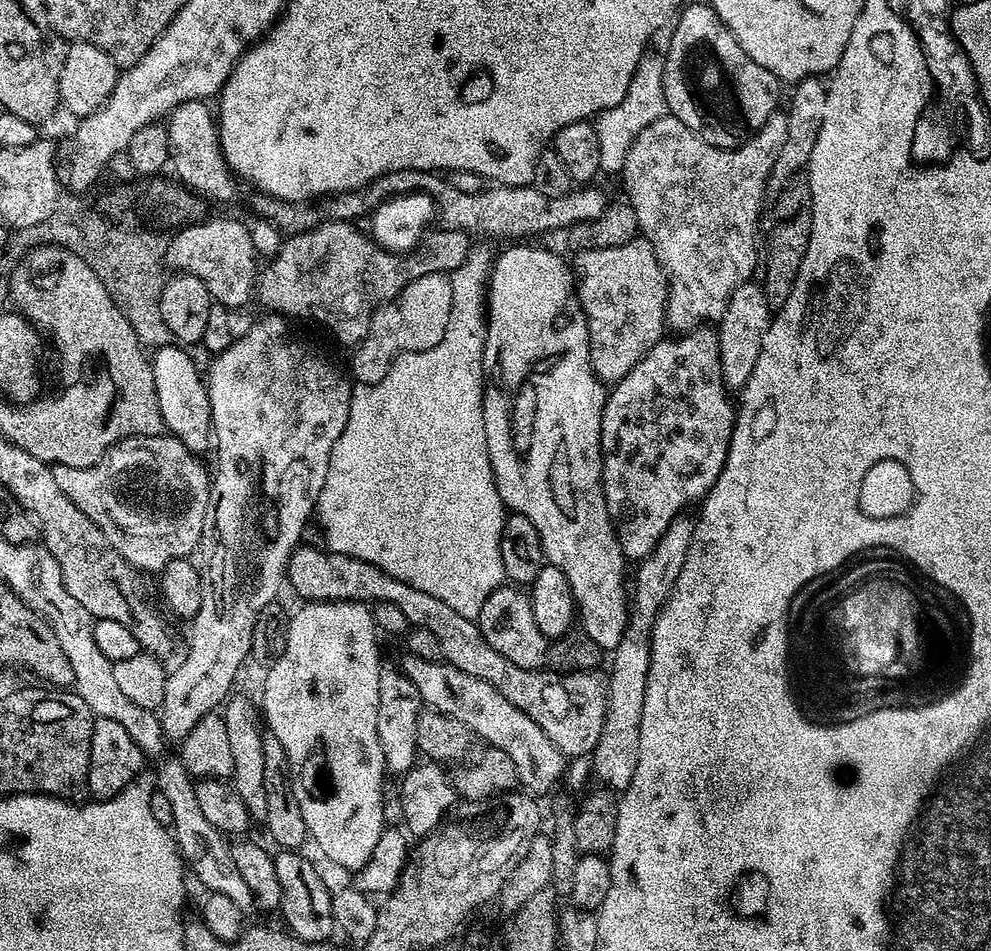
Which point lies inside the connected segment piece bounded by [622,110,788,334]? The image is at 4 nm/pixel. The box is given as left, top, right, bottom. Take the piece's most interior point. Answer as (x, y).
(699, 205)

